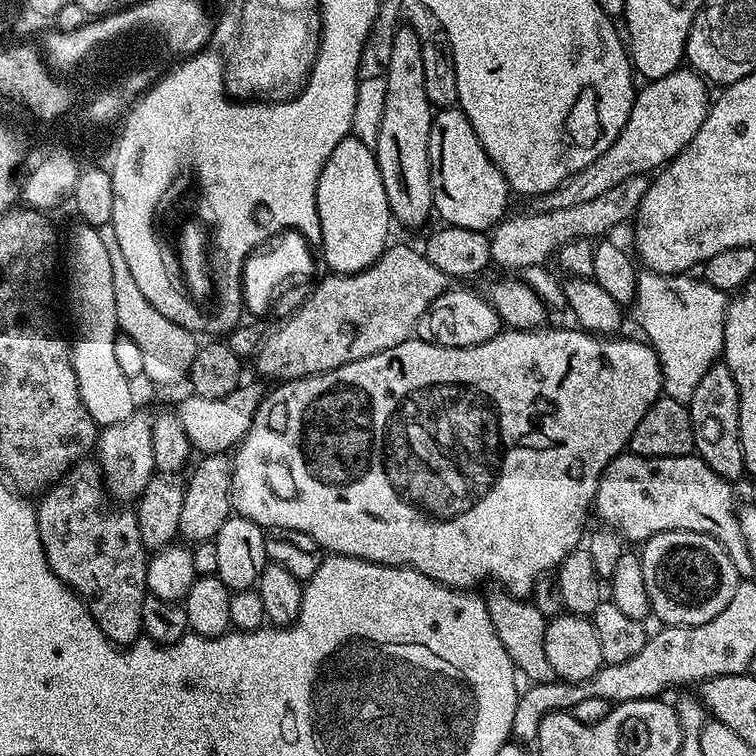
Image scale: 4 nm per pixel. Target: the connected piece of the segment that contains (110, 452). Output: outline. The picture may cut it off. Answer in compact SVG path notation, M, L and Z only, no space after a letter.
M133 414L117 424L107 425L98 436L98 467L107 495L116 502L136 502L146 490L156 472L154 446L152 445L152 421L146 415Z

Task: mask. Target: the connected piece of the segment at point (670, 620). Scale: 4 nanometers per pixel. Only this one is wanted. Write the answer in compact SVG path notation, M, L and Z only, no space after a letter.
M663 532L643 541L641 548L644 549L639 549L638 555L642 566L642 578L646 581L646 594L652 607L651 615L657 616L661 620L659 623L664 626L689 628L718 618L718 614L726 610L726 602L734 598L736 585L742 579L734 570L734 562L730 562L726 550L722 550L722 546L718 546L718 542L706 534Z

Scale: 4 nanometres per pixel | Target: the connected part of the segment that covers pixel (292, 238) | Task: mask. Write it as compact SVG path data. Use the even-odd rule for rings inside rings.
M287 231L287 232L281 232L278 236L273 236L271 240L265 240L263 244L260 245L259 248L255 249L253 252L248 255L248 260L244 264L244 274L242 276L242 286L244 287L244 306L245 309L249 313L253 312L253 317L256 318L264 318L260 316L280 316L279 318L287 317L289 314L296 311L297 308L300 307L301 304L304 303L305 300L308 298L309 292L312 291L314 287L314 279L312 280L312 275L316 272L316 264L314 261L312 261L312 252L313 249L310 247L307 240L305 240L304 235L300 232L294 232L294 231Z

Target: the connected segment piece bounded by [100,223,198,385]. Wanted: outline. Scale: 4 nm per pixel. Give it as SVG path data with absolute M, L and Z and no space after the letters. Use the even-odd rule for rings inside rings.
M104 224L100 227L100 237L105 246L110 250L110 270L114 274L114 302L116 303L116 322L121 333L128 332L130 339L136 343L140 351L140 364L149 376L149 381L157 385L160 380L172 380L172 376L180 376L184 368L190 371L188 360L194 362L198 347L197 337L187 332L178 322L170 322L166 314L158 314L150 302L146 302L142 290L134 283L134 277L126 266L126 258L122 258L118 246L118 234L114 234L114 226Z

